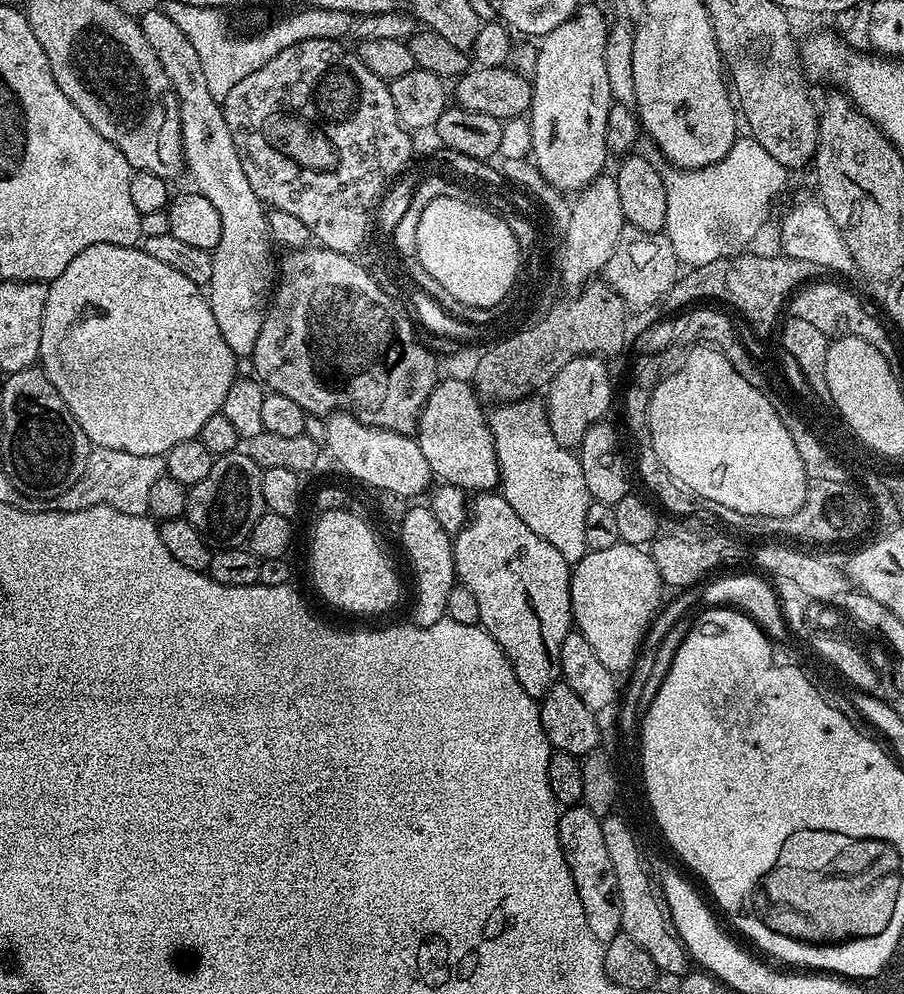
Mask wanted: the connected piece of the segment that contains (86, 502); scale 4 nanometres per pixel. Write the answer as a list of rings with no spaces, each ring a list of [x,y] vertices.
[[[93,447],[86,462],[86,470],[78,482],[70,489],[71,510],[82,510],[90,506],[110,506],[122,510],[122,514],[143,516],[148,512],[149,491],[154,482],[166,474],[166,462],[163,456],[154,454],[126,454],[126,450],[110,450]]]

